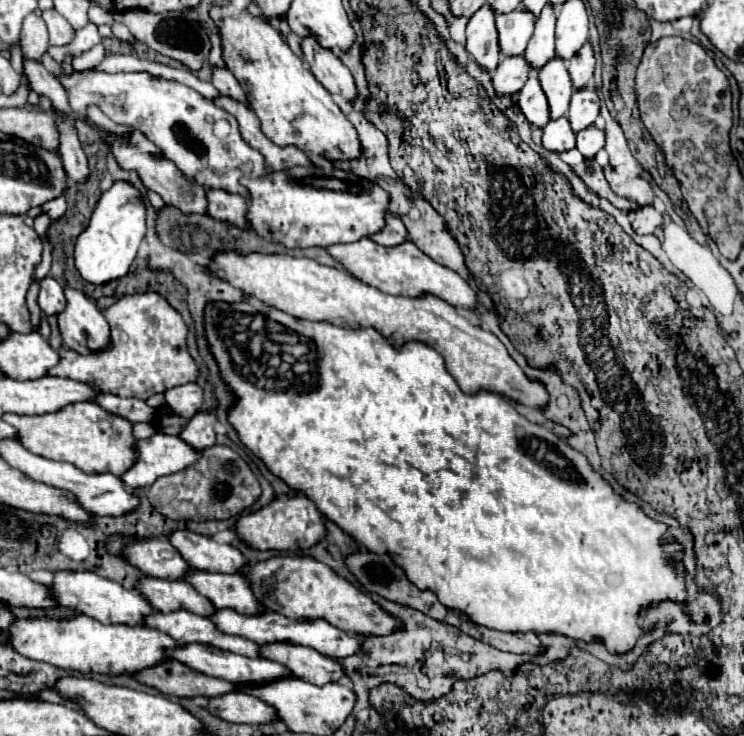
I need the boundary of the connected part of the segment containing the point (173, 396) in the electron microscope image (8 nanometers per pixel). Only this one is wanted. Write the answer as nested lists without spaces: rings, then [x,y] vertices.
[[[197,384],[175,386],[165,392],[165,400],[167,400],[167,406],[171,406],[175,414],[193,418],[203,404],[203,390]]]

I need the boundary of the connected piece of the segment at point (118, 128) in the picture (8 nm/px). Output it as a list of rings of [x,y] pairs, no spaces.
[[[89,106],[89,108],[87,108],[87,114],[85,114],[81,120],[83,120],[87,126],[95,128],[95,130],[101,134],[103,142],[109,146],[113,158],[117,160],[117,164],[119,164],[123,170],[133,170],[133,172],[137,172],[139,178],[141,178],[141,182],[143,182],[149,190],[157,192],[157,194],[165,200],[165,204],[177,206],[177,208],[179,208],[181,212],[185,212],[185,214],[193,214],[193,212],[205,214],[205,212],[207,212],[205,188],[199,186],[195,180],[187,178],[171,160],[163,158],[161,150],[159,150],[143,132],[133,130],[131,126],[127,128],[127,126],[123,126],[123,124],[115,124],[109,116],[105,116],[105,114],[99,110],[99,106]]]

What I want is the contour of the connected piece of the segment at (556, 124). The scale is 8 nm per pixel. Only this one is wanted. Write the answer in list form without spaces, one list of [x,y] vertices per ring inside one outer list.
[[[565,116],[551,120],[545,128],[543,128],[543,146],[551,152],[567,152],[571,148],[575,148],[575,134],[571,132],[569,120]]]

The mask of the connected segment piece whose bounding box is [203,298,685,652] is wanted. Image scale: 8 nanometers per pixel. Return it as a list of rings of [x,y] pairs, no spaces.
[[[255,298],[233,304],[207,302],[203,320],[209,350],[217,360],[223,382],[235,396],[235,404],[229,410],[229,422],[237,430],[239,440],[259,460],[263,460],[269,472],[279,476],[289,488],[301,490],[311,498],[323,516],[335,522],[343,532],[355,538],[369,552],[387,552],[393,562],[405,570],[407,578],[419,586],[419,590],[435,592],[439,602],[465,612],[475,624],[503,632],[555,632],[585,642],[599,638],[609,652],[627,652],[641,636],[641,628],[637,626],[637,614],[641,608],[665,598],[685,600],[683,566],[669,562],[669,558],[679,560],[683,548],[679,544],[665,542],[665,524],[653,522],[637,504],[627,504],[613,494],[611,486],[589,466],[583,454],[573,450],[545,426],[533,424],[517,414],[501,396],[487,390],[465,394],[445,370],[439,352],[431,346],[417,340],[393,346],[375,328],[345,328],[331,322],[311,322],[289,316]]]

